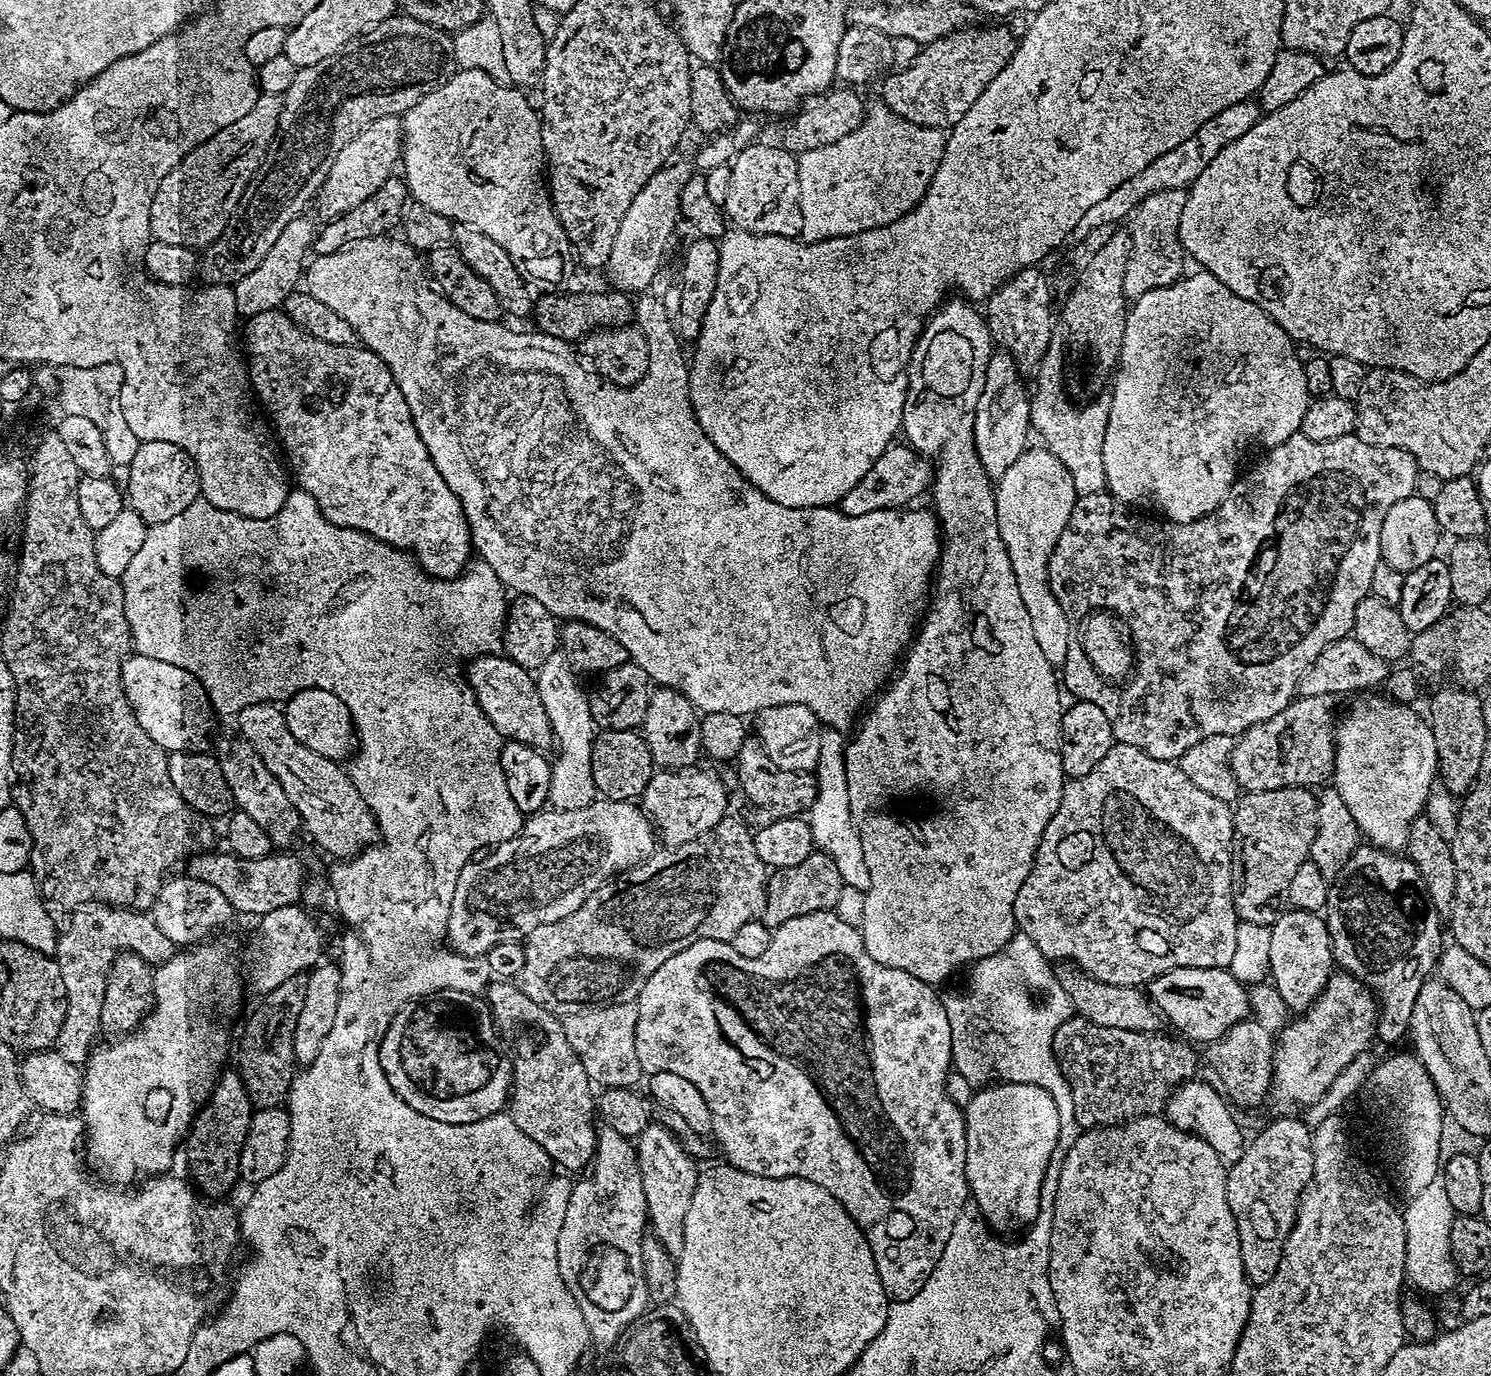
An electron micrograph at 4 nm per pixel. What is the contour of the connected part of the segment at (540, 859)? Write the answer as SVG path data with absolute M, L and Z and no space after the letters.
M597 798L591 804L582 806L578 810L541 810L535 814L529 815L527 819L520 825L520 831L514 838L510 838L506 842L495 845L487 853L488 856L480 864L480 873L476 876L476 881L472 884L472 893L469 894L468 900L463 900L463 895L458 894L452 899L452 917L448 919L447 939L450 941L451 947L462 953L464 956L484 956L494 946L498 946L503 940L519 941L521 938L527 937L528 933L533 932L538 926L549 924L550 922L558 922L562 918L566 918L570 914L574 914L574 910L578 910L578 906L582 906L582 902L586 902L586 898L600 885L608 883L617 874L628 871L629 868L635 868L641 862L653 855L658 848L658 836L654 831L654 824L646 815L643 807L637 806L635 803L627 800L610 800L607 798Z

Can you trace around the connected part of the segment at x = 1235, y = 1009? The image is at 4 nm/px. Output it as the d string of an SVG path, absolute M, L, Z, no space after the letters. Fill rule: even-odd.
M1175 968L1154 978L1146 992L1161 1017L1192 1042L1221 1040L1233 1026L1250 1016L1249 989L1228 968Z

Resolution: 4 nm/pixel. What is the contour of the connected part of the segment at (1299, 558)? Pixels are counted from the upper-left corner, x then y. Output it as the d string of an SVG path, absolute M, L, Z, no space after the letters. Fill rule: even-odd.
M1297 434L1286 438L1278 446L1267 449L1261 456L1264 457L1248 473L1245 471L1233 482L1226 498L1212 515L1181 524L1173 520L1153 518L1125 504L1107 490L1088 492L1085 496L1084 493L1077 495L1074 510L1066 522L1066 530L1062 530L1056 548L1052 551L1052 564L1068 571L1081 598L1086 603L1093 604L1096 607L1093 609L1103 610L1119 618L1130 637L1130 644L1134 649L1132 681L1125 686L1124 693L1117 700L1105 699L1103 706L1112 720L1113 737L1119 743L1138 746L1143 752L1150 754L1150 758L1176 762L1182 754L1186 754L1186 750L1190 750L1190 746L1198 746L1202 738L1210 738L1214 734L1239 737L1250 726L1274 718L1274 714L1286 710L1286 706L1297 699L1300 679L1312 667L1318 654L1322 654L1328 644L1351 633L1354 610L1358 610L1358 602L1362 602L1362 598L1370 593L1370 577L1374 575L1374 566L1382 563L1380 539L1382 522L1386 522L1386 510L1390 510L1394 502L1402 502L1402 498L1415 493L1416 480L1421 473L1416 457L1406 450L1370 446L1370 442L1362 442L1362 438L1354 434L1330 438L1330 442L1314 442ZM1279 600L1280 608L1272 608Z

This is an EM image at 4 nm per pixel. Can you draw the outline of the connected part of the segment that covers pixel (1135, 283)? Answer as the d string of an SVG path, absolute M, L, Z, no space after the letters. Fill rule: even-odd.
M1172 190L1150 194L1135 209L1131 217L1130 231L1132 233L1132 249L1126 262L1126 282L1124 295L1129 301L1134 301L1150 290L1173 284L1185 275L1184 260L1186 253L1180 241L1180 223L1182 210L1178 206L1177 193Z

